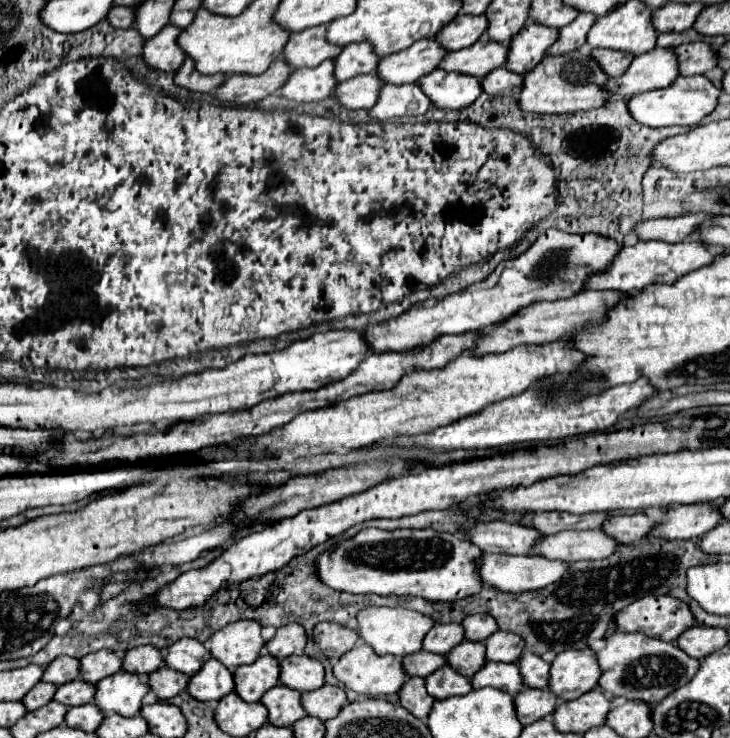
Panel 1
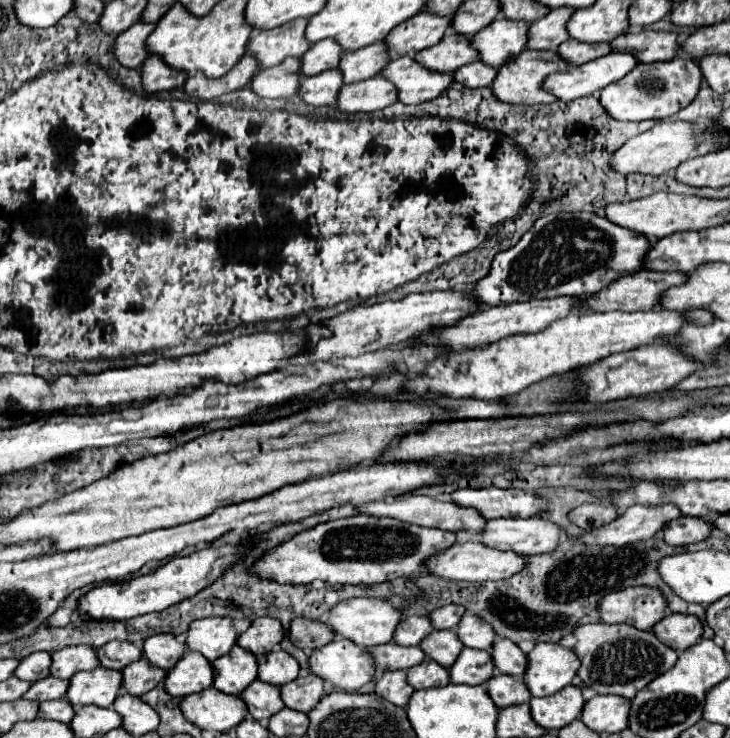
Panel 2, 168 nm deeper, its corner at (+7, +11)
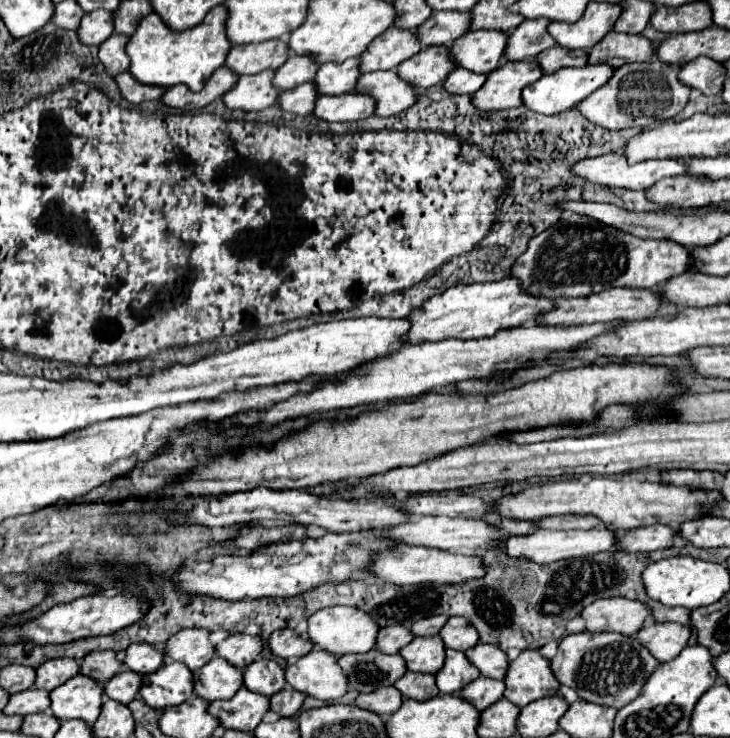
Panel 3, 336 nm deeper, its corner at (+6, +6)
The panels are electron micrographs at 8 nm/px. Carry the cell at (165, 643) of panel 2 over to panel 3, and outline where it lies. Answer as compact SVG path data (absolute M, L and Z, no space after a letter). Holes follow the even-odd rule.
M139 642L127 648L125 666L137 674L151 674L165 664L165 654L147 642Z

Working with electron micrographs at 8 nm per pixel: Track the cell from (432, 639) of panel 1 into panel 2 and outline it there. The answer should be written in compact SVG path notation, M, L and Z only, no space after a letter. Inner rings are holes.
M408 617L402 619L394 631L394 643L396 645L418 645L428 633L432 633L432 625L426 617Z

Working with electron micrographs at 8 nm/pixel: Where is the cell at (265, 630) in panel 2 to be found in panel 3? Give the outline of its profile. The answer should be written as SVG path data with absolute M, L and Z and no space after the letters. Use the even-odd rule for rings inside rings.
M245 632L241 634L233 634L227 640L217 644L217 656L225 658L227 662L231 662L233 666L245 668L251 662L255 662L255 658L261 654L263 650L263 642L261 636L249 636Z

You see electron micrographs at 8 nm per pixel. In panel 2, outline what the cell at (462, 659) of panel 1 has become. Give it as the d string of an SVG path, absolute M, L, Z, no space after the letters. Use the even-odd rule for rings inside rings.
M432 631L420 643L420 649L426 653L426 657L432 657L432 661L440 663L444 669L452 667L462 647L464 645L460 645L460 639L454 631Z

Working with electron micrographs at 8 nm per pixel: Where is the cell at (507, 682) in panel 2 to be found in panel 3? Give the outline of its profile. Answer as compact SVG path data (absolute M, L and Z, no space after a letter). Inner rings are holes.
M481 676L461 690L461 698L471 702L477 710L485 710L485 708L493 706L493 702L501 700L503 692L505 692L503 680L493 680L493 678Z

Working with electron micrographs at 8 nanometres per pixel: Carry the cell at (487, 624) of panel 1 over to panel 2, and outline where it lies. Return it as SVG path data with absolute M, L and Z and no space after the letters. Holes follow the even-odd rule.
M444 605L444 607L438 607L434 609L428 619L432 623L434 629L454 629L460 621L460 617L464 615L464 607L462 605Z

